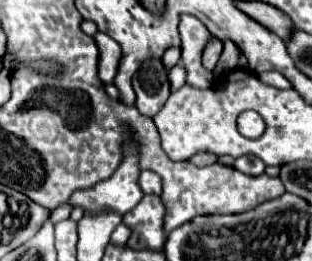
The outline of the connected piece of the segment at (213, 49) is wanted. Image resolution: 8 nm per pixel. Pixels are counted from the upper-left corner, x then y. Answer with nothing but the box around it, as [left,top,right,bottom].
[203,40,223,70]

